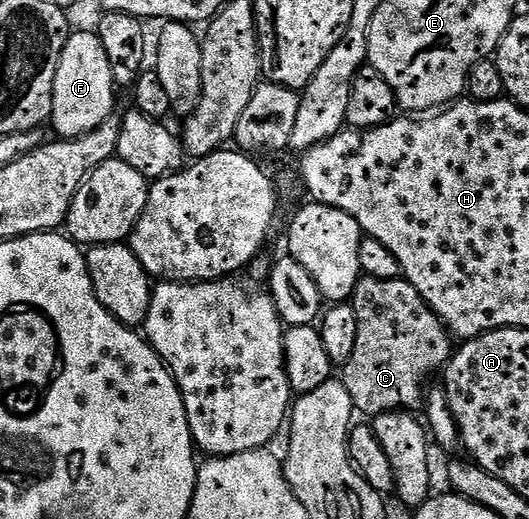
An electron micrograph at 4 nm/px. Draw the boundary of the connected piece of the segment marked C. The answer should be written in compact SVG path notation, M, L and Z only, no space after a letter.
M362 277L357 282L357 288L353 290L351 306L355 309L355 321L359 325L359 330L355 333L355 349L351 352L351 357L348 361L344 363L342 371L345 372L343 372L342 375L340 372L339 379L340 382L344 383L347 393L351 393L351 401L353 402L354 408L356 408L360 414L362 411L366 417L382 415L388 411L416 412L418 408L424 404L427 398L427 386L425 387L425 382L428 381L429 375L435 374L436 371L438 374L438 372L444 368L445 364L449 362L449 358L454 353L455 343L451 338L449 328L442 323L440 317L438 317L438 315L436 315L436 313L427 305L427 301L423 301L423 297L419 297L419 289L415 289L415 285L411 285L403 277L395 279L371 279L368 277Z

